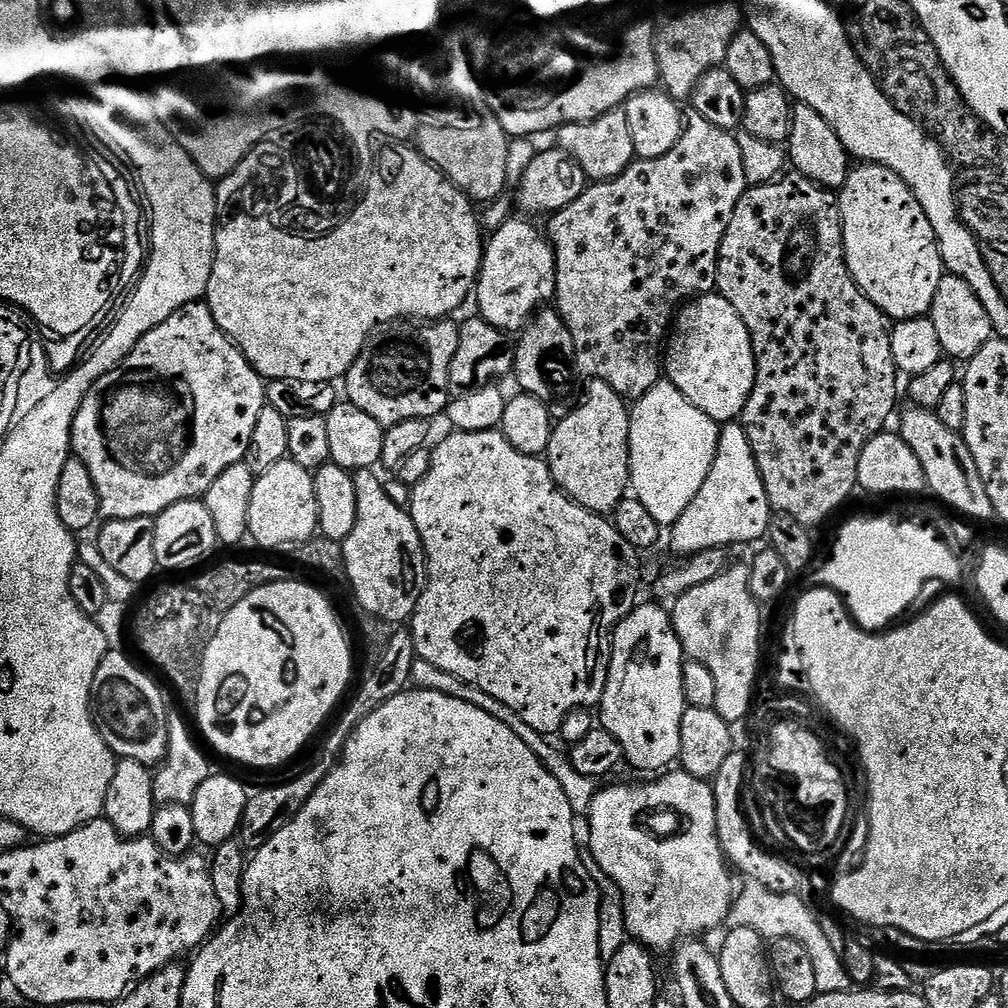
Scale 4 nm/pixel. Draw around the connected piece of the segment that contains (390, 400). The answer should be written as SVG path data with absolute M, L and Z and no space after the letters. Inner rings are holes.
M445 318L423 326L396 326L373 335L346 377L350 403L366 410L385 429L398 422L431 421L432 416L441 415L450 403L450 362L460 337L460 324L452 322Z

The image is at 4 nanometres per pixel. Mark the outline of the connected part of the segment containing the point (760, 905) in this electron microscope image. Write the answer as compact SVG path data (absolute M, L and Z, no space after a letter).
M751 882L743 886L745 888L741 892L739 889L733 895L732 908L728 911L727 923L732 928L749 928L768 942L782 938L802 942L802 946L806 946L806 954L810 954L810 962L814 962L814 974L818 978L817 993L838 994L853 991L854 985L850 974L846 974L843 955L834 952L820 925L820 916L812 913L812 908L803 900L803 895L794 892L782 894Z

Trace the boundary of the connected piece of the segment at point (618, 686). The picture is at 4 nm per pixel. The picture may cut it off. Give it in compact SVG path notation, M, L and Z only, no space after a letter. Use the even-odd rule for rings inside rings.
M641 603L633 608L631 614L620 621L612 632L612 657L606 690L598 705L598 720L614 738L618 738L618 746L624 751L627 763L644 772L652 772L648 774L656 774L675 765L680 759L682 714L686 707L682 694L682 670L686 657L672 625L671 615L665 609L663 612L659 603L651 603Z

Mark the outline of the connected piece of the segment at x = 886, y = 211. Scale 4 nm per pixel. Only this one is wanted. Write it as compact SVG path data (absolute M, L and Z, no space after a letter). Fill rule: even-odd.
M866 163L856 167L849 171L843 188L838 192L848 273L852 275L852 280L860 287L861 292L866 294L866 298L870 298L874 306L878 306L888 315L889 321L899 322L928 316L932 310L934 294L938 294L938 282L946 275L934 226L930 226L930 218L926 218L926 210L922 210L910 186L906 186L906 182L902 182L902 178L894 174L894 170Z

